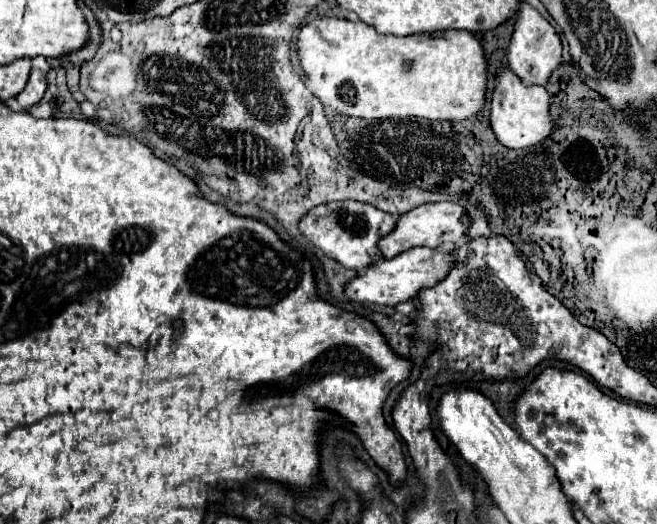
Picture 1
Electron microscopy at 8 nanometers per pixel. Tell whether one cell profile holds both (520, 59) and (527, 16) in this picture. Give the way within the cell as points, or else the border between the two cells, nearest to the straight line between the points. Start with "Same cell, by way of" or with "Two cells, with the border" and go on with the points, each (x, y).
Same cell, by way of (531, 50), (527, 35)

